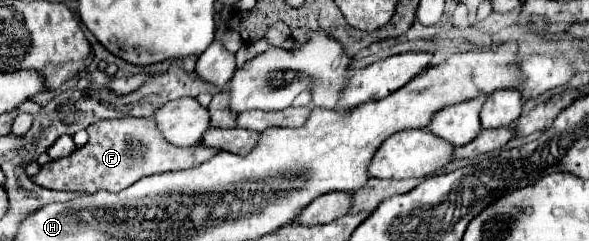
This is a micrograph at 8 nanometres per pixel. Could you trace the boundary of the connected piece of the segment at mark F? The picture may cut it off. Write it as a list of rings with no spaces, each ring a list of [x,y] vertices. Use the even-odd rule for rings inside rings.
[[[126,117],[126,119],[98,121],[88,127],[88,135],[90,139],[84,147],[76,149],[64,159],[56,159],[42,165],[40,173],[32,177],[34,183],[58,191],[82,191],[82,193],[94,193],[98,189],[122,191],[146,175],[196,167],[216,153],[216,149],[204,147],[200,143],[192,147],[170,145],[158,133],[152,119]]]

